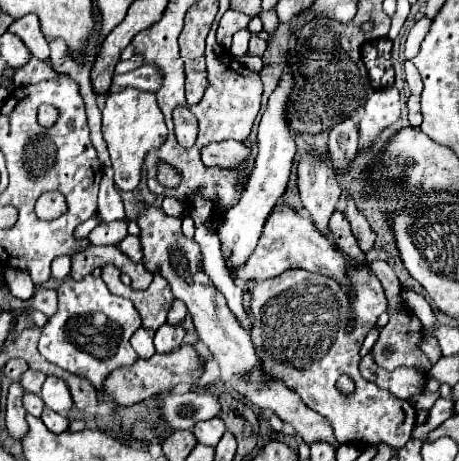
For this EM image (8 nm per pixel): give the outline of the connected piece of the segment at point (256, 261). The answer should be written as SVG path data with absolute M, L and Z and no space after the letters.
M279 201L279 205L271 211L271 217L267 217L263 233L259 237L259 243L255 247L255 251L251 253L251 257L243 263L233 267L233 277L237 283L249 283L249 281L265 281L271 279L275 275L281 275L283 271L287 271L289 267L301 267L313 273L321 273L327 277L333 277L339 283L347 283L345 279L345 263L357 265L357 261L349 259L341 249L337 249L333 245L333 241L325 239L311 223L309 217L303 217L301 213L297 213L291 205L287 205L285 201Z

